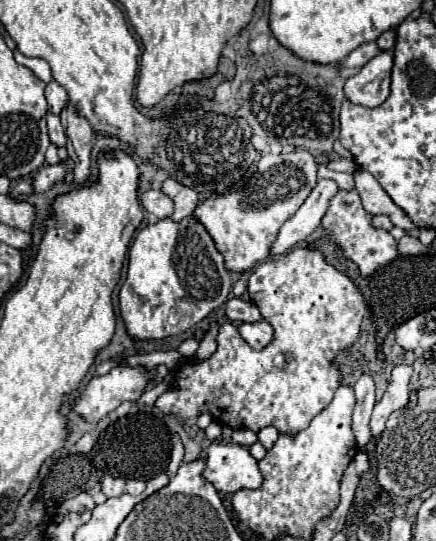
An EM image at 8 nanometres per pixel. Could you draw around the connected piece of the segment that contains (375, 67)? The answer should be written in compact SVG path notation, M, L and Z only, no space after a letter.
M383 51L369 59L357 75L345 81L345 95L351 103L363 107L379 107L389 97L393 55Z

